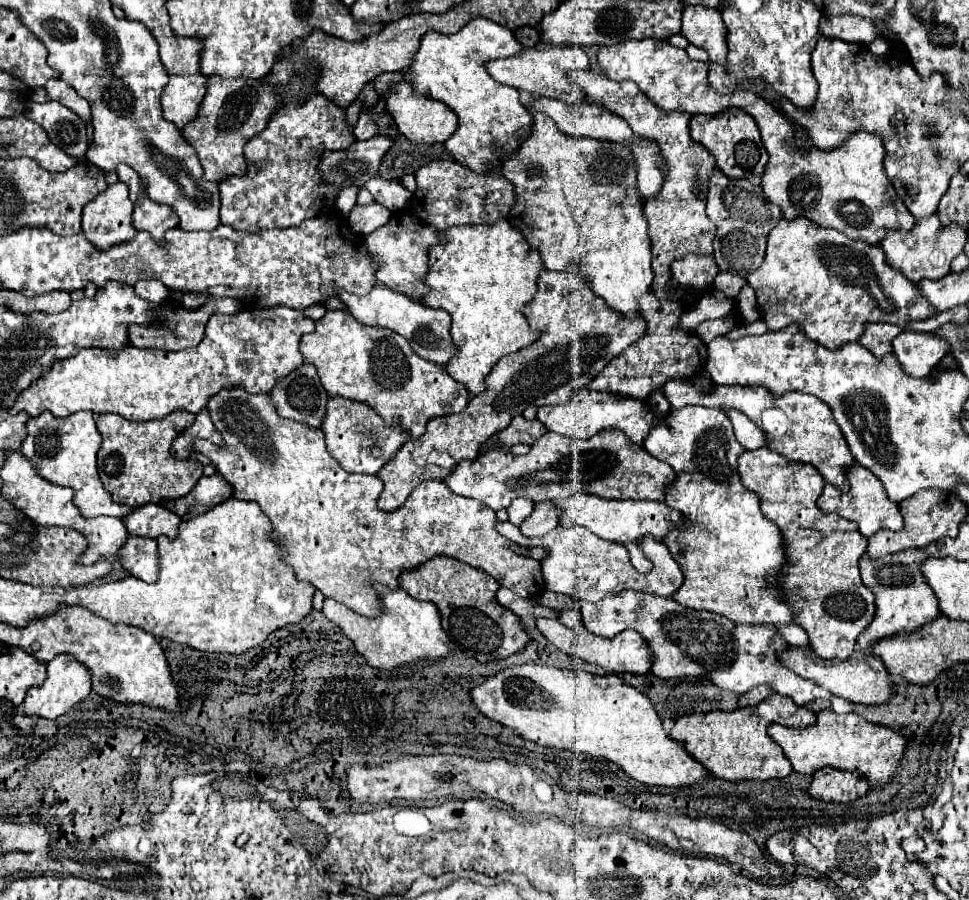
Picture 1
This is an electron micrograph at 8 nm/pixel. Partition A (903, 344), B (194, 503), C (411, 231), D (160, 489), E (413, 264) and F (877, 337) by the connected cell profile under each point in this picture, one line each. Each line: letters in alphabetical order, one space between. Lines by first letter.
A
B
C E
D
F

